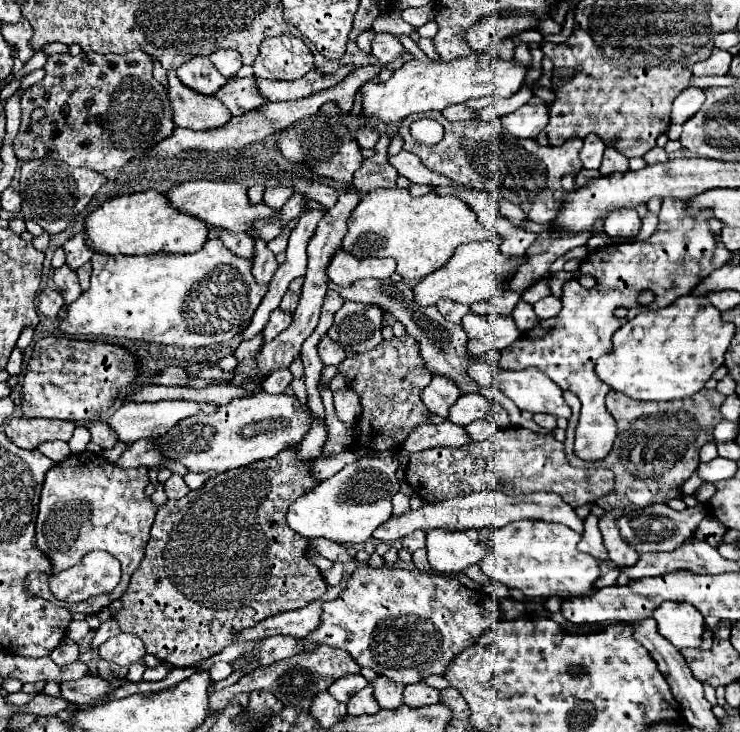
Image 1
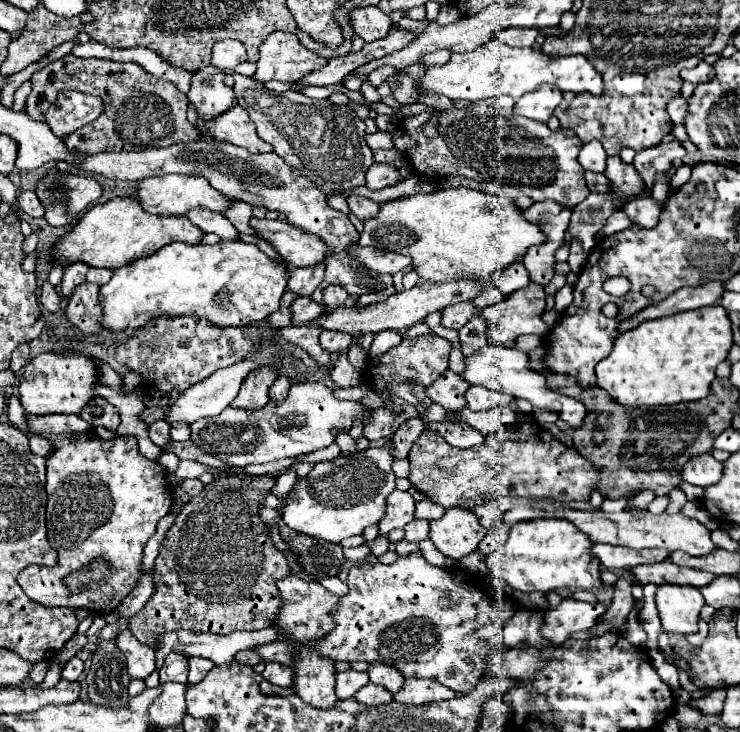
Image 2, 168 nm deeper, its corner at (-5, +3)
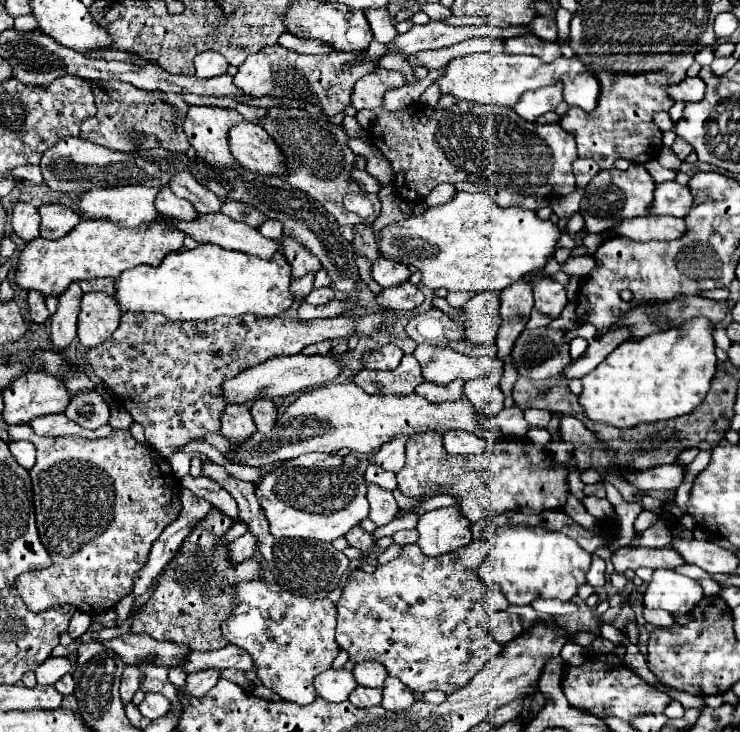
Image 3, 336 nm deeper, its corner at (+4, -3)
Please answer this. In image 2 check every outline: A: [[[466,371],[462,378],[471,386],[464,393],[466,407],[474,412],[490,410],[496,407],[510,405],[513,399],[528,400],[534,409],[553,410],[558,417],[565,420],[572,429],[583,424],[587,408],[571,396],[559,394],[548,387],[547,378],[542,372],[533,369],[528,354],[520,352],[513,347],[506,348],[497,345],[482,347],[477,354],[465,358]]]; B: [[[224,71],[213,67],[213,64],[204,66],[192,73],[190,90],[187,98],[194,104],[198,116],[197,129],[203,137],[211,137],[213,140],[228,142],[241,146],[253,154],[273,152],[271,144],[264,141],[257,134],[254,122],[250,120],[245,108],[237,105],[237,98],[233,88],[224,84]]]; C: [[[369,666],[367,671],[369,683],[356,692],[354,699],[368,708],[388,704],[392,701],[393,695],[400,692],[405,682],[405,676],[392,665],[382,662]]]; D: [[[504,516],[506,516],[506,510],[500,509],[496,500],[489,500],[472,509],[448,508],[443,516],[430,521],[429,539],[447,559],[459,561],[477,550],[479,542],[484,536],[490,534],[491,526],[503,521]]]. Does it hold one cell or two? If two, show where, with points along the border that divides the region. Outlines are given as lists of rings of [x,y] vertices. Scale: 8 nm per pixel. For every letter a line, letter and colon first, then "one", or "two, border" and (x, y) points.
A: two, border (471, 385), (483, 385), (490, 389), (503, 391), (513, 398)
B: two, border (237, 105), (232, 105), (220, 114), (206, 119), (202, 123), (209, 136)
C: two, border (369, 682), (381, 685), (392, 695)
D: two, border (470, 511), (478, 520), (489, 529)

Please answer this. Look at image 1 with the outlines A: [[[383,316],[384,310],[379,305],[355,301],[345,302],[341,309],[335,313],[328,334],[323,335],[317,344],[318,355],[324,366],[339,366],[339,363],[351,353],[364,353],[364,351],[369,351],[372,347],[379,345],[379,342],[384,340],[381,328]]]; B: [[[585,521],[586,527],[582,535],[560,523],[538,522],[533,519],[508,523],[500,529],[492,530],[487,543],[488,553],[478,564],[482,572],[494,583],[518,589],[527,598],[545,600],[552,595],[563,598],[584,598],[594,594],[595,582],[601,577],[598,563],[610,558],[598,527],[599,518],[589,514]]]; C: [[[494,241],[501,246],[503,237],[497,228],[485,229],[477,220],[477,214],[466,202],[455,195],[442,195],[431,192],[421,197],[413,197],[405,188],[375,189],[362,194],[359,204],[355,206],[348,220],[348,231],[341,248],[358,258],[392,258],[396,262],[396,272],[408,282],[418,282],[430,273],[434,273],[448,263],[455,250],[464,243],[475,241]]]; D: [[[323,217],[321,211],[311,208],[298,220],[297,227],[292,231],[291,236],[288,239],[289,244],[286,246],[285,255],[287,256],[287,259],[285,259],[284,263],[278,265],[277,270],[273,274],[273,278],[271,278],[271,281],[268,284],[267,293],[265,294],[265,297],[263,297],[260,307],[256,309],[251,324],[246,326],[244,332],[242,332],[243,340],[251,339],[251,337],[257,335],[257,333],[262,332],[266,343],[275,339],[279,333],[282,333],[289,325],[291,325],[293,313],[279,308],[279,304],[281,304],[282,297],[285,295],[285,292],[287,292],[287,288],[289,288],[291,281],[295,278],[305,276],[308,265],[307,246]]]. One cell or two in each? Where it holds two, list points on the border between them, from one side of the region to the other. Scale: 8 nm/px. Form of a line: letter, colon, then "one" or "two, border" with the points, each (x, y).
A: two, border (328, 333), (338, 343), (349, 354)
B: two, border (582, 535), (577, 547), (582, 552), (590, 554), (598, 562)
C: one
D: two, border (278, 308), (269, 315), (262, 331)

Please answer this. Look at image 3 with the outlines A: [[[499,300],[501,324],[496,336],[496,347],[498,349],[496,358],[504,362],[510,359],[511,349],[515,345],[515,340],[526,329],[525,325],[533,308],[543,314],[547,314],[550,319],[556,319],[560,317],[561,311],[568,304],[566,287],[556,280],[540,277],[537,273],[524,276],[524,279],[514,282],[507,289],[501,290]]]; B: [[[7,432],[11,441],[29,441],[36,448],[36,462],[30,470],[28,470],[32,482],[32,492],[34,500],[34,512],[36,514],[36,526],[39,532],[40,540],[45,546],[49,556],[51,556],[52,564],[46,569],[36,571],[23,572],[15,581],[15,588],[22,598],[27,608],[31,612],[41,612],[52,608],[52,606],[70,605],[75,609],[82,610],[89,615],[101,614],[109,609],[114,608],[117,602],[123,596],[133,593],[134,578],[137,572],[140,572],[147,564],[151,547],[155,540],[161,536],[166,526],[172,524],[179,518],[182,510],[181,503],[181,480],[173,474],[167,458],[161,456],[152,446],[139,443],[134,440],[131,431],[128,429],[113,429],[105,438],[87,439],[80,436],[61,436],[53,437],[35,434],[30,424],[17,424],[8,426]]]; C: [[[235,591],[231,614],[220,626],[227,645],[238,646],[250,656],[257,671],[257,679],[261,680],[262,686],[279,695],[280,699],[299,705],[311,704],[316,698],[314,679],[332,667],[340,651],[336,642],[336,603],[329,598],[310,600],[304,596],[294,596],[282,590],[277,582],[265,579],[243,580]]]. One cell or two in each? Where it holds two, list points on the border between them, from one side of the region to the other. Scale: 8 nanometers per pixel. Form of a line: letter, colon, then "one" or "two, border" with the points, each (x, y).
A: two, border (523, 279), (526, 279), (531, 285), (534, 307)
B: one
C: one

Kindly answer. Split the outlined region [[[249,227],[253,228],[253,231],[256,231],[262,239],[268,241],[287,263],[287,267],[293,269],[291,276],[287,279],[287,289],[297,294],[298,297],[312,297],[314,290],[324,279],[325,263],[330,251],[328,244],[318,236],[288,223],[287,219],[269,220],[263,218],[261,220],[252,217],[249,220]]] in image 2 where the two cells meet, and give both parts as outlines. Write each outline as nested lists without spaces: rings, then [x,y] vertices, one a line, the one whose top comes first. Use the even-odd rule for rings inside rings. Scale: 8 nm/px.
[[[252,217],[249,227],[268,241],[291,269],[326,263],[330,251],[328,244],[318,236],[288,223],[287,219],[261,220]]]
[[[325,263],[293,269],[291,276],[287,279],[287,289],[298,297],[312,297],[314,290],[323,281],[324,274]]]

